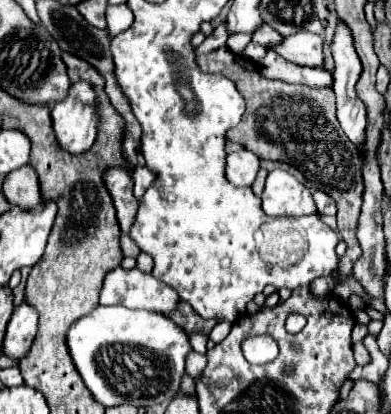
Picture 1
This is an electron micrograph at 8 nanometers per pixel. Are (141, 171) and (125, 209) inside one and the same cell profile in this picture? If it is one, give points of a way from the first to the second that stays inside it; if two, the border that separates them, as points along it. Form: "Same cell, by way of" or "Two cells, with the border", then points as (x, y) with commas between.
Two cells, with the border (131, 173), (133, 180), (133, 193), (136, 197), (136, 200), (139, 201)

